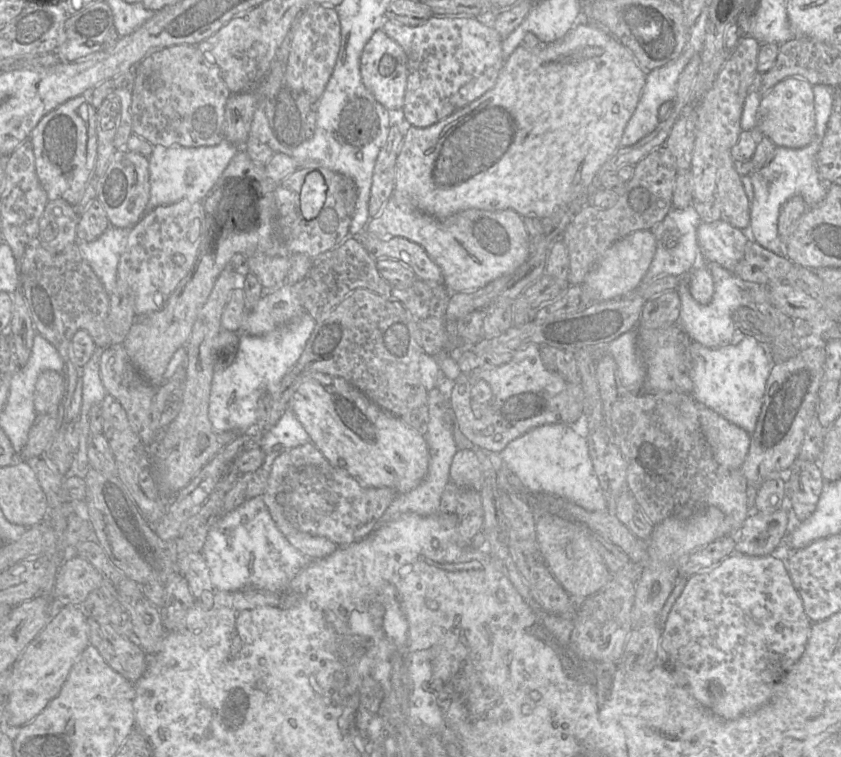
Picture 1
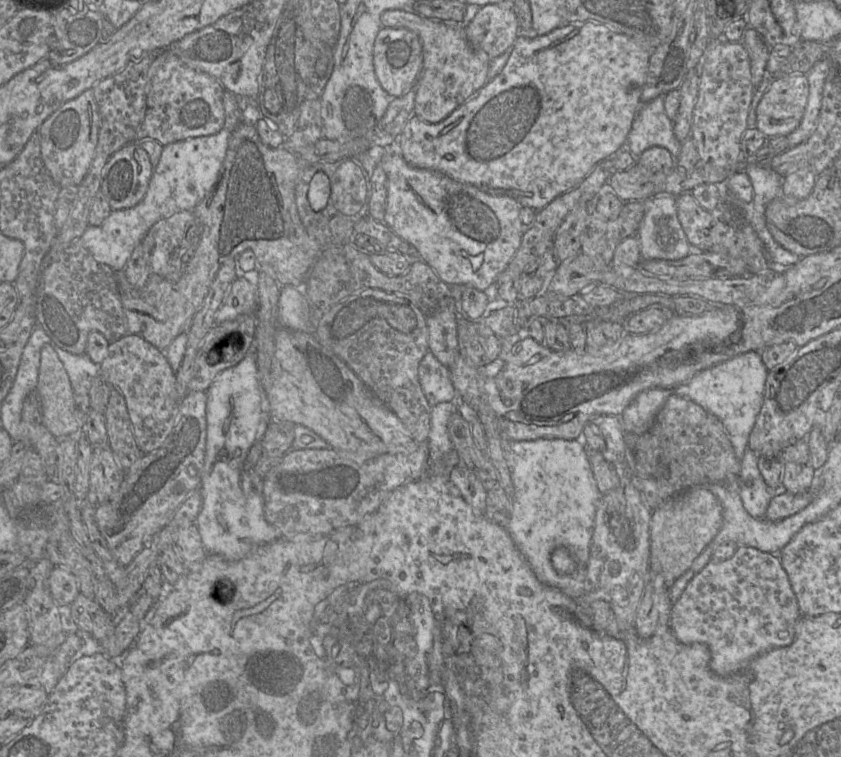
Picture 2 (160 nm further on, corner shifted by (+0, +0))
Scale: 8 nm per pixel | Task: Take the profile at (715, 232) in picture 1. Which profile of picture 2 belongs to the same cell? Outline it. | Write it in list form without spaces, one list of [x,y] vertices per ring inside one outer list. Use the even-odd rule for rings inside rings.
[[[692,192],[677,196],[676,206],[678,219],[693,250],[709,251],[713,215],[697,203]]]

